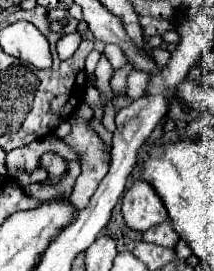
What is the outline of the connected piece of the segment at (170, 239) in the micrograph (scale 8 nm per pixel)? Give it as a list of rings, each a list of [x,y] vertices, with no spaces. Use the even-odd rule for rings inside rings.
[[[167,219],[164,223],[160,223],[160,227],[148,229],[144,233],[144,241],[152,241],[152,243],[158,243],[164,247],[174,247],[178,241],[178,235],[176,235],[170,219]]]

